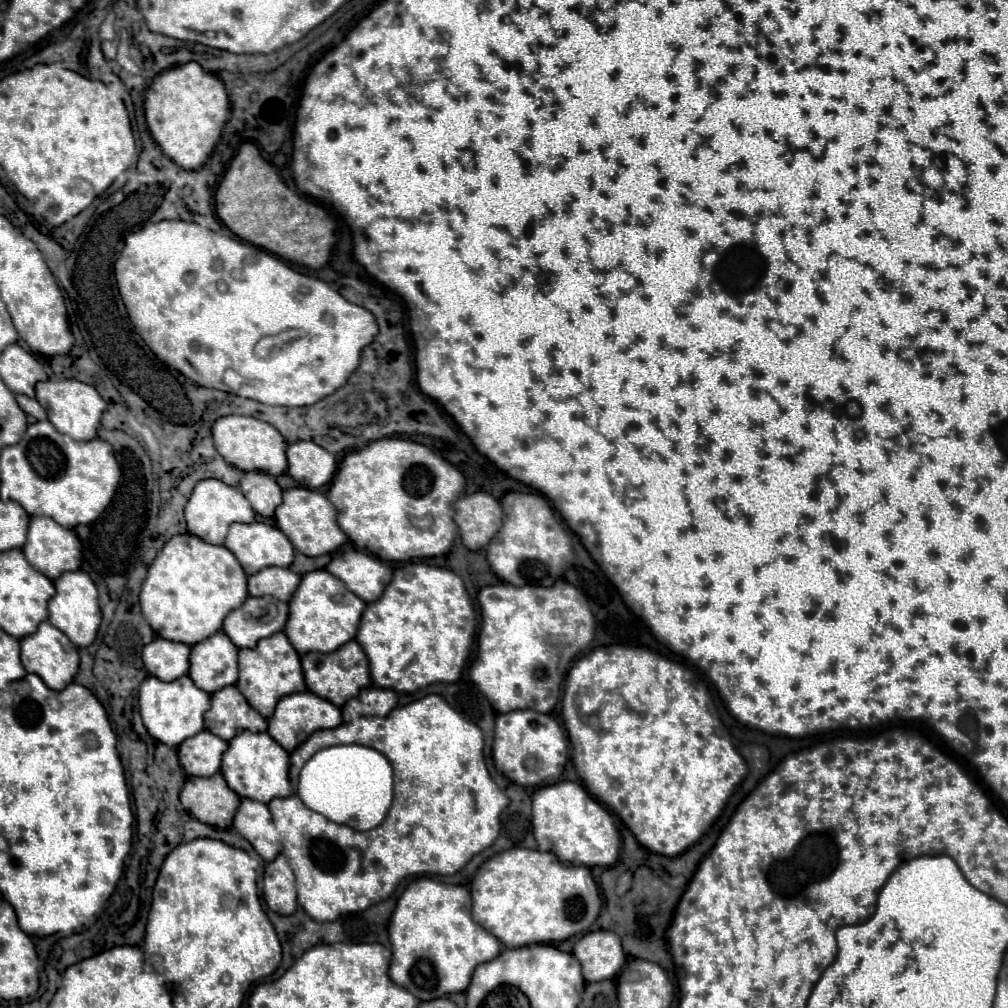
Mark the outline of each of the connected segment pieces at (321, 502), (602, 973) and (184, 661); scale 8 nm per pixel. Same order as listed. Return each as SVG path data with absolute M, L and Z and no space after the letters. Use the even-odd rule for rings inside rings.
M290 488L284 492L284 502L276 510L276 524L288 536L292 546L306 556L332 554L348 540L336 524L336 508L332 508L332 502L324 494L308 488Z
M610 930L584 934L574 946L574 956L582 964L586 982L614 980L626 964L622 940Z
M156 638L152 644L144 646L144 664L148 672L164 682L172 682L184 676L190 668L190 646Z

